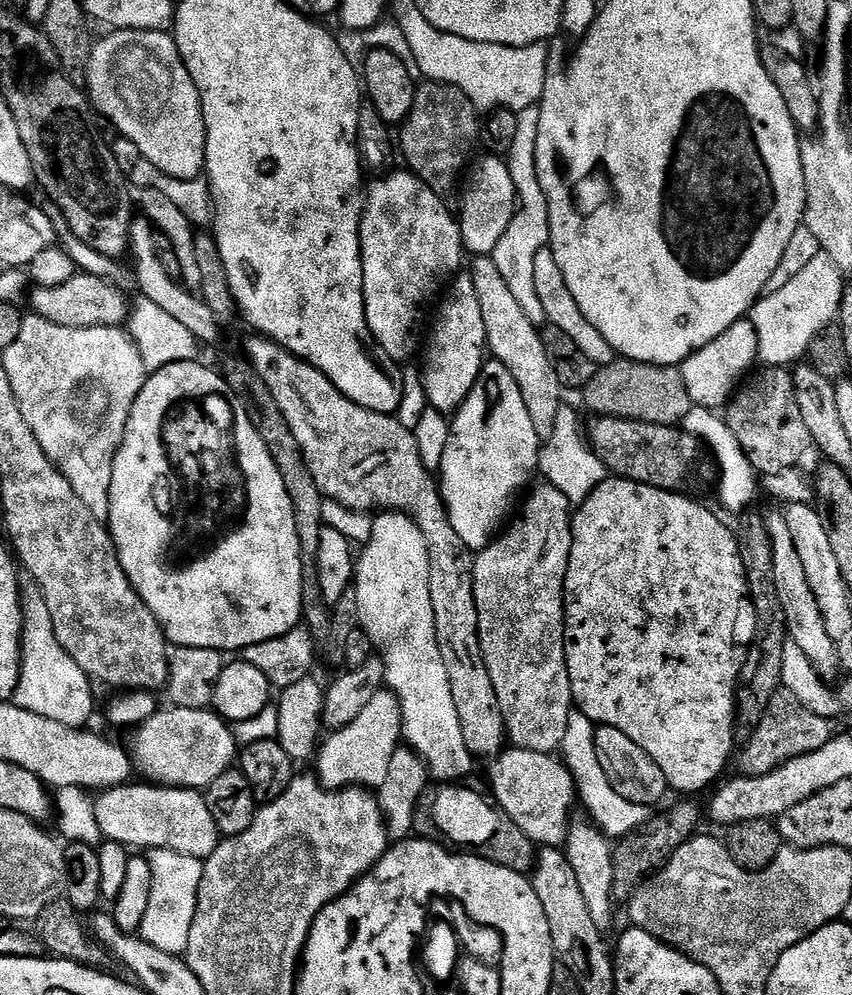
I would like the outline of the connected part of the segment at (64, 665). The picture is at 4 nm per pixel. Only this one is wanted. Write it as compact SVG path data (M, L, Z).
M28 582L22 588L22 611L24 613L24 630L20 642L20 681L16 687L14 703L22 710L30 710L34 714L42 714L42 718L54 718L54 722L62 722L62 726L83 729L84 724L92 716L92 687L93 681L62 650L58 638L54 634L54 622L50 622L50 610L46 610L46 602L39 588Z

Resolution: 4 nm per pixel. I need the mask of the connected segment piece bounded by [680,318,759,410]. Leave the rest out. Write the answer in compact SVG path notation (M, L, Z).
M745 318L736 321L726 333L719 335L714 342L708 343L703 350L696 351L690 359L684 361L680 369L693 405L713 410L725 407L741 383L739 377L744 375L752 364L757 363L757 350L757 331L751 319Z

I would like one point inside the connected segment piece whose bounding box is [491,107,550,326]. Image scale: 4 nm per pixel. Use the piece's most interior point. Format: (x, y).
(529, 231)

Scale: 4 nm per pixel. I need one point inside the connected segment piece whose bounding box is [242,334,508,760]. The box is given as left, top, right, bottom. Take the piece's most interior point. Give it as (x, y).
(363, 460)

